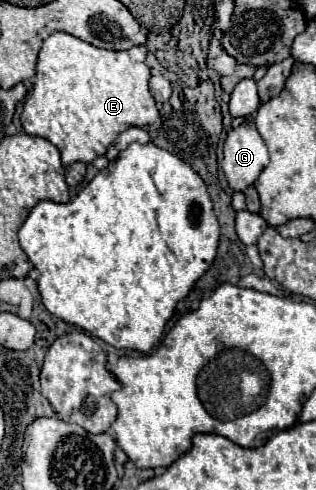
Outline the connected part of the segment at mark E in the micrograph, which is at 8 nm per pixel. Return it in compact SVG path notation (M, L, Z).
M54 32L42 42L40 48L34 88L20 114L22 128L26 134L50 140L60 150L64 166L74 162L90 164L96 156L106 154L106 148L114 144L122 130L130 126L158 130L158 126L162 126L160 112L148 90L148 80L150 68L144 62L134 62L126 50L102 50L66 32Z

